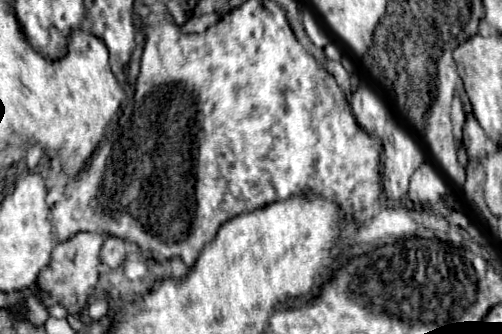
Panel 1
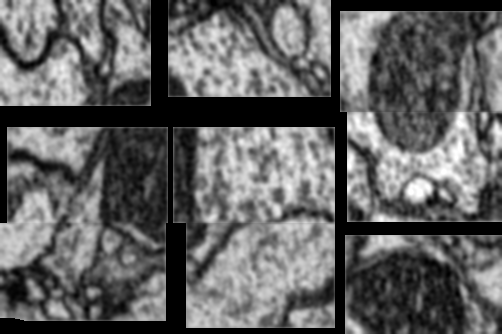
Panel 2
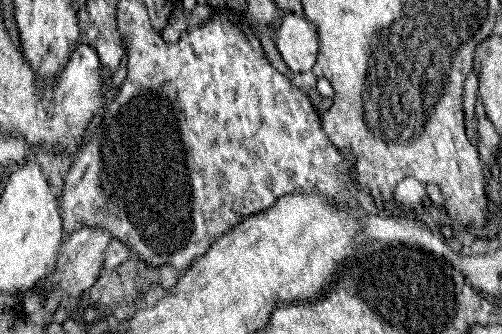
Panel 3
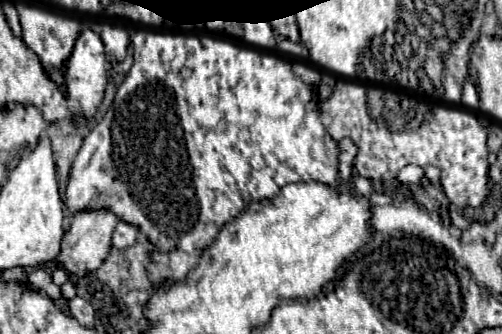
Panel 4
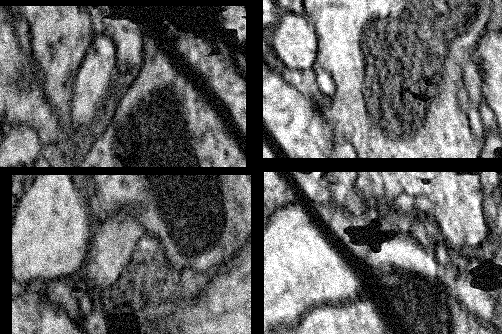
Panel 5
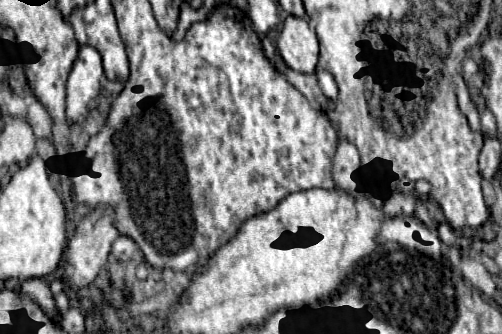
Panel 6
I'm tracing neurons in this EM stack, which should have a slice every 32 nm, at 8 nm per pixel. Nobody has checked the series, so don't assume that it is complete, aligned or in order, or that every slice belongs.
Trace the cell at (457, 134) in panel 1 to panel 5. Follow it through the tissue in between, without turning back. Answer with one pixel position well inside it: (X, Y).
(471, 73)

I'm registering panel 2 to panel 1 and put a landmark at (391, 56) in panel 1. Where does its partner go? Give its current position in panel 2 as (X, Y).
(410, 52)

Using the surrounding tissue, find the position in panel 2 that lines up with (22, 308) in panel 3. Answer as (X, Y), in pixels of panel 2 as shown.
(22, 282)

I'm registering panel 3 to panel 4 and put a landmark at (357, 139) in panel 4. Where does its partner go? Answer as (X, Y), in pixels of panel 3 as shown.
(357, 147)

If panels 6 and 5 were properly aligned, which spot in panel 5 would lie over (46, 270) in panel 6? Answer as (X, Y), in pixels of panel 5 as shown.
(71, 269)

